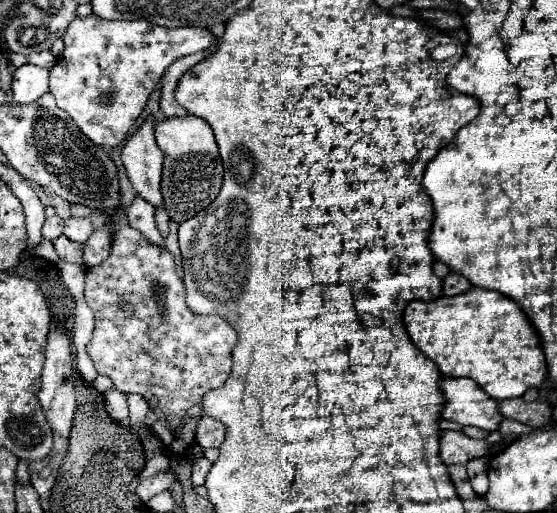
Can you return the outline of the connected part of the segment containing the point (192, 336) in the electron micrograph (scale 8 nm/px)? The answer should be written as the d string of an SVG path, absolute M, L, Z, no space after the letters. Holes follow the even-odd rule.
M116 225L114 237L112 255L104 263L86 271L84 295L96 317L88 353L100 375L108 375L124 393L142 395L150 409L156 411L158 421L152 425L152 431L164 443L164 453L184 457L194 443L194 431L202 417L202 395L208 389L220 387L228 377L232 367L232 349L236 347L238 333L220 315L196 315L188 309L184 281L176 275L174 257L166 249L150 245L130 225ZM120 301L126 301L126 309L120 307Z

